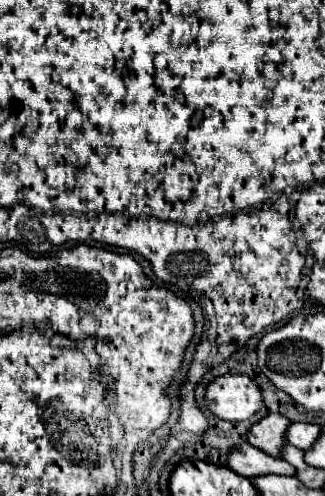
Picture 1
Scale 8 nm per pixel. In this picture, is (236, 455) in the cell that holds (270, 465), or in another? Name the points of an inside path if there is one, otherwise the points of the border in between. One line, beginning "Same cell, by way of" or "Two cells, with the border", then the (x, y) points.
Same cell, by way of (249, 460)

